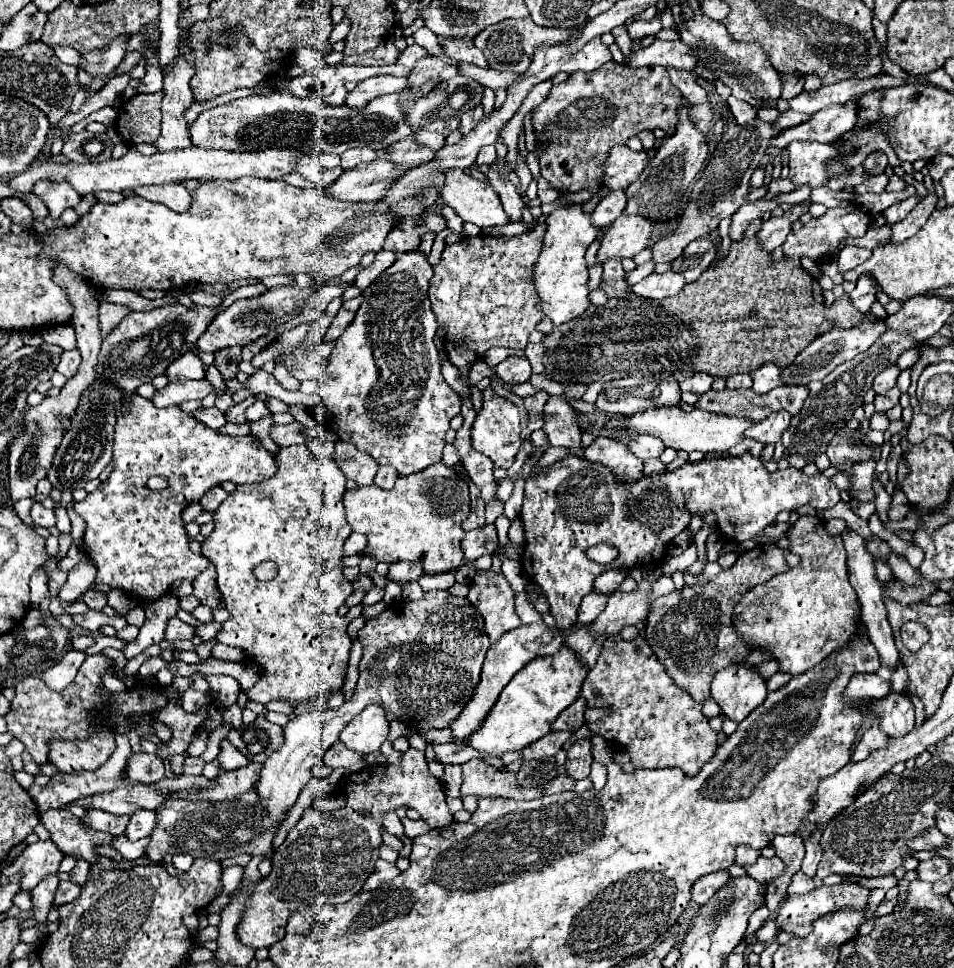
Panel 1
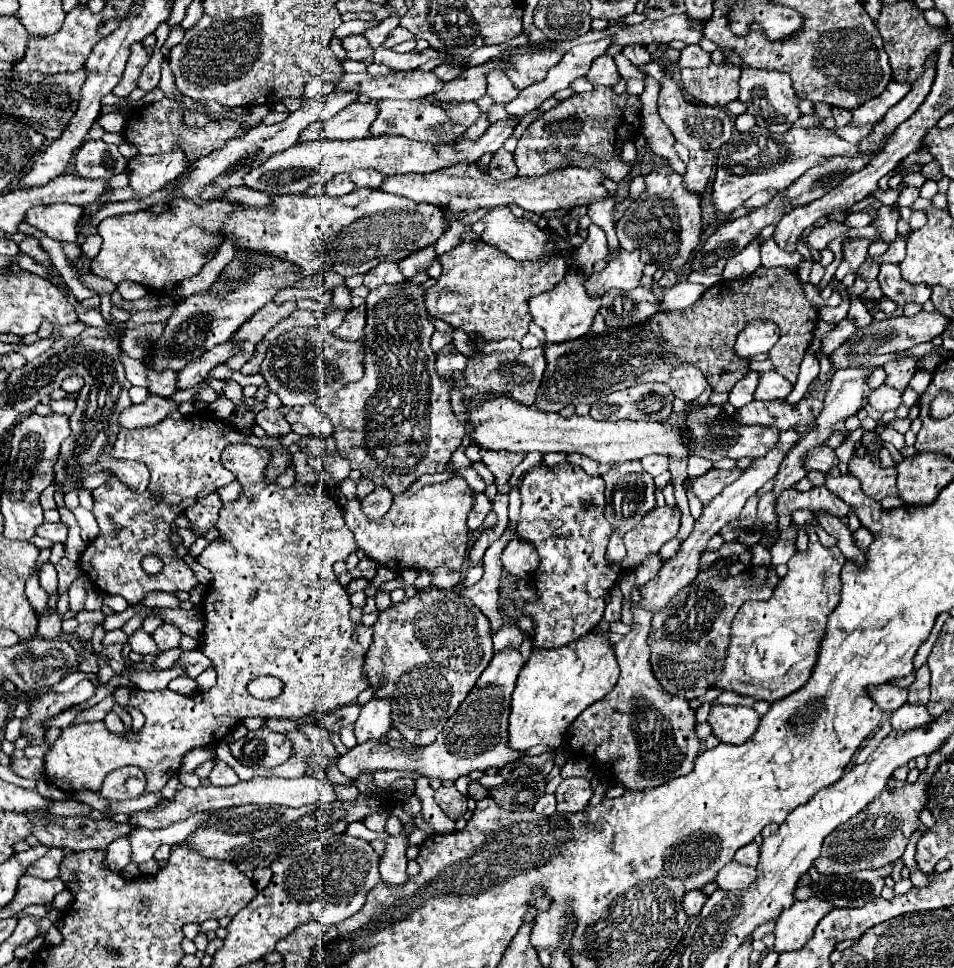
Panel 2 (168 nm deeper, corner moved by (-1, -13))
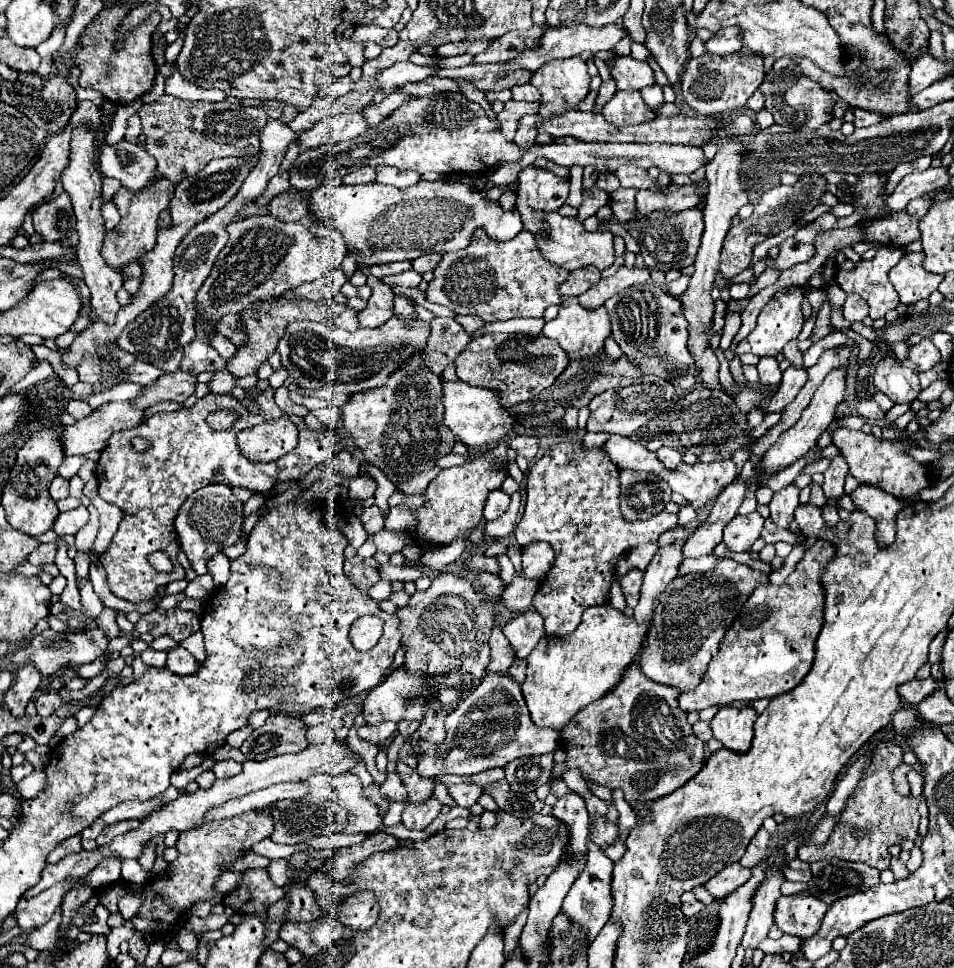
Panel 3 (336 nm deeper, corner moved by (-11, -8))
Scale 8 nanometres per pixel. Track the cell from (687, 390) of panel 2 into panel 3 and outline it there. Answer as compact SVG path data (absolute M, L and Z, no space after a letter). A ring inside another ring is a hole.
M656 283L634 285L622 291L618 297L612 297L606 303L606 309L612 319L612 337L620 345L622 353L638 363L642 375L652 373L658 375L674 387L690 391L698 383L698 371L694 367L694 359L688 351L688 325L682 317L680 301L670 297Z

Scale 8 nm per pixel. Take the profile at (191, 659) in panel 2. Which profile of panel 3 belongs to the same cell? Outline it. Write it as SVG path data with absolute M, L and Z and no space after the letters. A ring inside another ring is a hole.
M176 647L176 649L168 651L166 667L168 667L168 671L172 671L176 675L190 675L198 669L198 661L184 647Z

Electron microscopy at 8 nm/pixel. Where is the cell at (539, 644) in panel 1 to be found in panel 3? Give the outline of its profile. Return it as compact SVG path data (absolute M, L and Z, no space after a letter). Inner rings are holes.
M488 675L486 679L482 679L482 683L474 687L472 695L466 697L450 717L446 717L446 735L446 743L450 743L452 749L444 759L436 757L436 745L418 741L418 745L422 747L422 757L418 759L418 775L432 779L446 773L474 775L486 769L504 767L518 757L554 753L560 745L560 731L534 725L520 685L516 685L510 675Z

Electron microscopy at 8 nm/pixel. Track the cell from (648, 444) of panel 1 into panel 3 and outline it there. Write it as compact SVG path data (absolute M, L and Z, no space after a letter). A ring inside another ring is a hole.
M660 447L658 453L656 453L656 457L658 457L658 459L662 461L662 465L668 467L668 469L676 469L676 465L682 461L680 451L676 451L676 449L672 449L672 447Z

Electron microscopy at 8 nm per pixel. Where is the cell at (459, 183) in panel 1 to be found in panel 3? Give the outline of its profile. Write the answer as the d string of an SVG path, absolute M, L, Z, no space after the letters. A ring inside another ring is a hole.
M546 213L546 223L550 225L550 237L548 239L536 237L536 243L542 251L542 255L548 261L556 263L558 267L574 271L574 269L594 265L602 271L614 263L614 247L612 247L612 233L610 231L590 233L584 229L584 225L576 217L562 217L560 213Z

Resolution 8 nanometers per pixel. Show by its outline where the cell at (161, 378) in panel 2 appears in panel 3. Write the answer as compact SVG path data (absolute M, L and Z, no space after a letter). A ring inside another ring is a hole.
M134 361L128 369L126 369L126 375L128 375L128 381L132 383L138 383L138 385L150 385L154 383L162 371L150 363L144 363L144 361Z

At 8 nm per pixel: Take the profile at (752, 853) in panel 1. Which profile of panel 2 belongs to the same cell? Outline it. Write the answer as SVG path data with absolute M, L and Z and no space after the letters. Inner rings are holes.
M756 842L754 844L746 844L744 848L740 848L736 852L734 860L744 864L744 866L758 866L758 862L760 862L760 848L756 846Z

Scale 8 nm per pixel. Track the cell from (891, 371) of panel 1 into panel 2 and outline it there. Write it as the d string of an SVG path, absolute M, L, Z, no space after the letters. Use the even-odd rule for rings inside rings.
M908 356L902 360L892 360L888 364L884 364L884 372L886 372L886 384L904 392L912 374L916 372L916 362L918 356Z

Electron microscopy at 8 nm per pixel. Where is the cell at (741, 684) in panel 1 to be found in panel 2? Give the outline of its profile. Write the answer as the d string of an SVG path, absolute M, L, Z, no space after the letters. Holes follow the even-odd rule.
M712 704L708 722L722 742L742 744L746 742L758 728L760 714L750 706L728 706L728 704Z

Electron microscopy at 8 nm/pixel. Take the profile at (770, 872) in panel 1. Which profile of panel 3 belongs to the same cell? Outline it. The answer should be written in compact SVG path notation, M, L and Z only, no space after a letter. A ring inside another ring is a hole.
M740 863L728 865L726 869L722 869L718 875L714 875L714 879L704 883L704 889L714 897L714 899L722 899L722 895L730 895L730 891L738 889L740 885L744 885L750 879L750 869L742 867Z

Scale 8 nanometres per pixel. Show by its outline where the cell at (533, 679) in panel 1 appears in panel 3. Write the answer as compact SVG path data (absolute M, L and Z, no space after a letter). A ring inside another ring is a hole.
M602 603L588 607L580 625L566 637L546 635L528 655L526 681L522 693L532 713L532 721L538 727L562 729L580 709L602 699L622 679L624 669L632 663L640 651L648 631L648 621L636 623L624 611Z

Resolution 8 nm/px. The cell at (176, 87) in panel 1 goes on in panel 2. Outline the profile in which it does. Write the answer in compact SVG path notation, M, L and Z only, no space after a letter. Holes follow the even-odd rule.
M180 148L172 152L146 156L146 158L132 158L130 166L130 186L136 192L136 198L150 196L152 192L160 190L164 184L172 182L186 170L186 156Z

